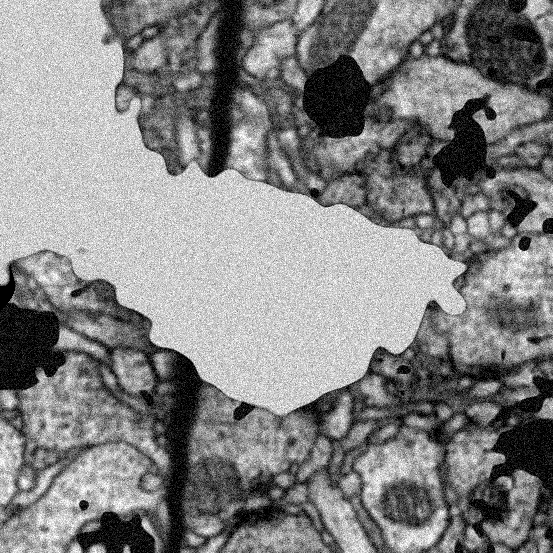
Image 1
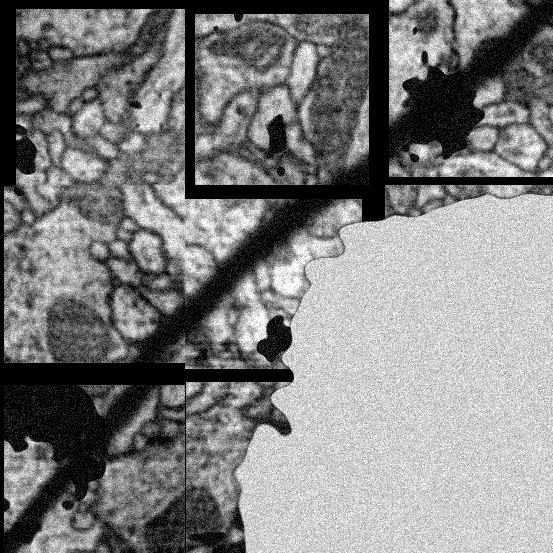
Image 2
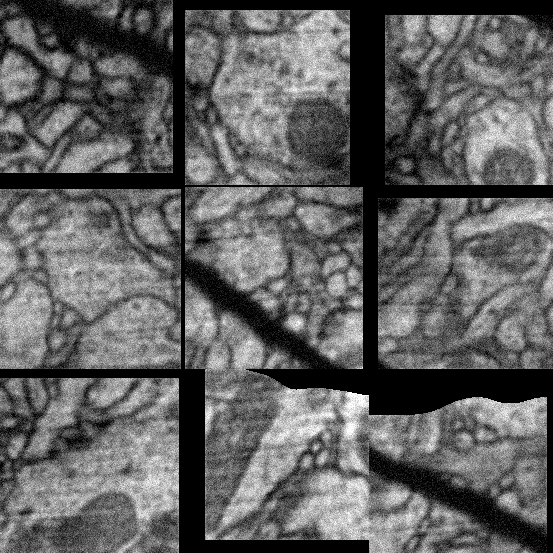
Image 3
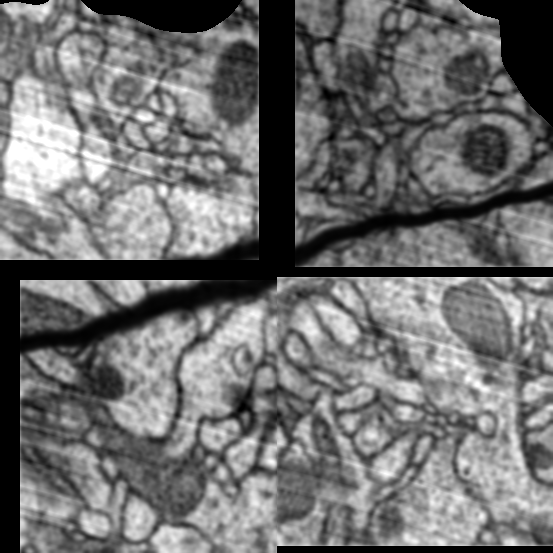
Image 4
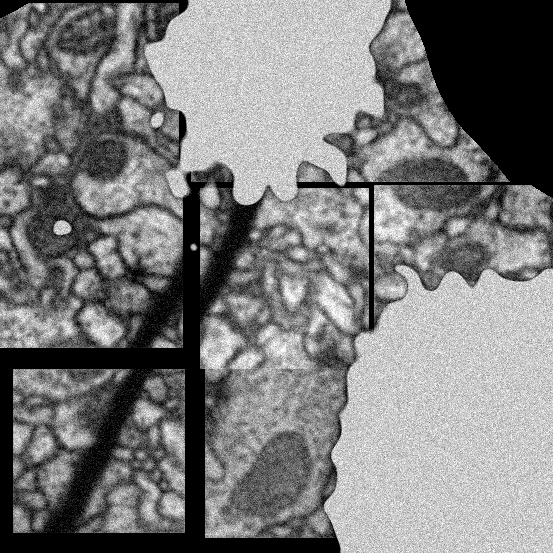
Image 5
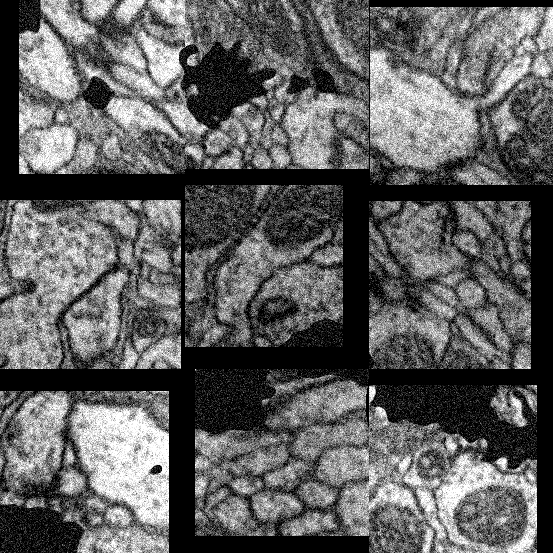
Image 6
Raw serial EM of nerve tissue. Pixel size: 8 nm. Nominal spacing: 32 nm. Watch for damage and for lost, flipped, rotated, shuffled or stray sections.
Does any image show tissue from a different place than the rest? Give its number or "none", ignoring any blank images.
6

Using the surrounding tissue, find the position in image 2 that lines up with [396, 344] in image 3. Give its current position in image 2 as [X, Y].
[146, 143]

